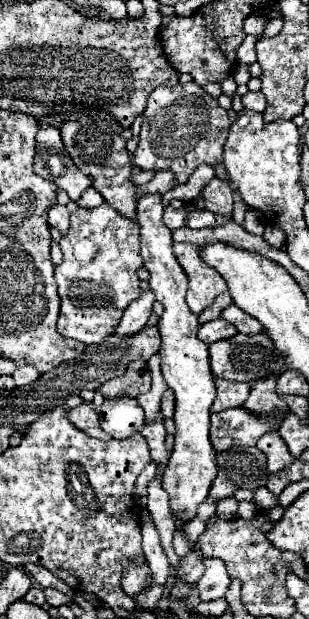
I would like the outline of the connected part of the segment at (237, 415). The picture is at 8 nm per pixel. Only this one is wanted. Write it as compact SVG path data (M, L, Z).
M244 407L214 413L210 421L210 441L216 451L224 451L234 445L256 445L264 433L274 431L280 425L274 419L250 415Z

